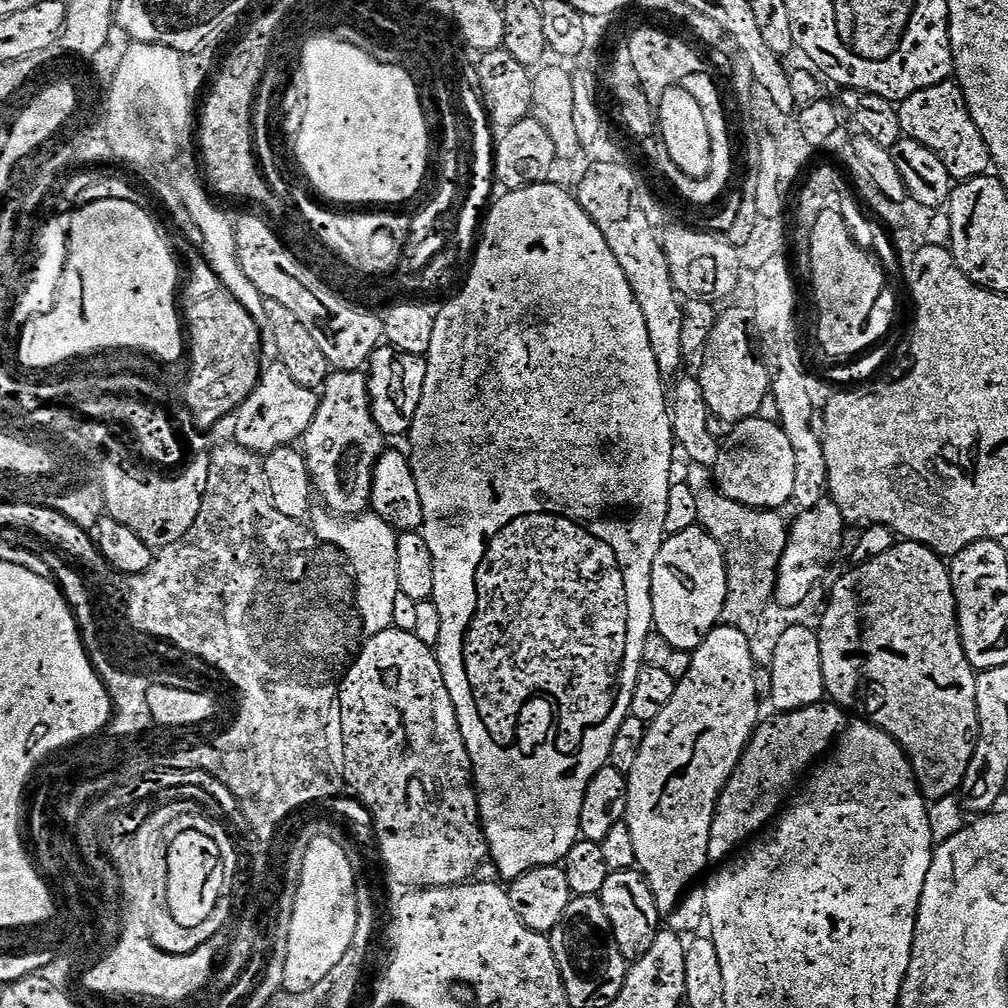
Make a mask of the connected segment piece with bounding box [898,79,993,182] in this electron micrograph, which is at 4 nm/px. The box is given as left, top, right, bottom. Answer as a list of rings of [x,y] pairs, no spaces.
[[[947,79],[938,86],[918,90],[918,94],[910,94],[910,98],[899,101],[898,107],[901,133],[907,139],[922,142],[922,146],[934,150],[934,154],[942,158],[946,170],[950,170],[953,181],[983,176],[993,167],[990,150],[978,126],[974,126],[974,118],[959,83]]]

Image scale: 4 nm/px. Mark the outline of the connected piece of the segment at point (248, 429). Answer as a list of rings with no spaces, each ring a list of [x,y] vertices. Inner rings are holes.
[[[272,362],[269,368],[267,365],[261,371],[256,389],[244,399],[235,413],[235,443],[261,454],[295,445],[303,437],[310,422],[314,422],[314,414],[319,405],[319,395],[313,389],[298,386],[298,382],[290,378],[290,370],[286,370],[286,366]]]

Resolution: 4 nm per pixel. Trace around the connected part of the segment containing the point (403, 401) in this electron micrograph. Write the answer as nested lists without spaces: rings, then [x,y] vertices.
[[[381,346],[374,350],[372,359],[366,365],[368,381],[368,401],[374,422],[385,437],[407,437],[422,402],[422,386],[426,386],[428,361],[425,357],[406,354],[391,346]]]

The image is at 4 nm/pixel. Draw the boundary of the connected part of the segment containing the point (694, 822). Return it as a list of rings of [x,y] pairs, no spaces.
[[[717,626],[712,629],[712,633],[707,636],[695,652],[691,653],[688,669],[684,672],[684,677],[679,677],[674,699],[658,718],[648,725],[648,733],[642,742],[642,750],[638,754],[638,762],[634,762],[634,770],[628,778],[628,805],[624,820],[630,826],[630,834],[634,838],[634,854],[636,855],[636,868],[644,873],[644,879],[648,881],[650,890],[654,894],[654,902],[658,906],[658,914],[661,921],[666,925],[667,931],[687,934],[695,930],[699,924],[703,925],[706,920],[704,910],[704,871],[708,868],[708,847],[712,844],[712,819],[716,816],[716,803],[720,800],[720,795],[725,795],[728,781],[737,775],[740,767],[740,759],[744,757],[744,752],[752,743],[752,735],[756,733],[758,725],[761,723],[760,716],[760,688],[756,685],[756,660],[752,657],[753,641],[742,630],[734,630]]]

